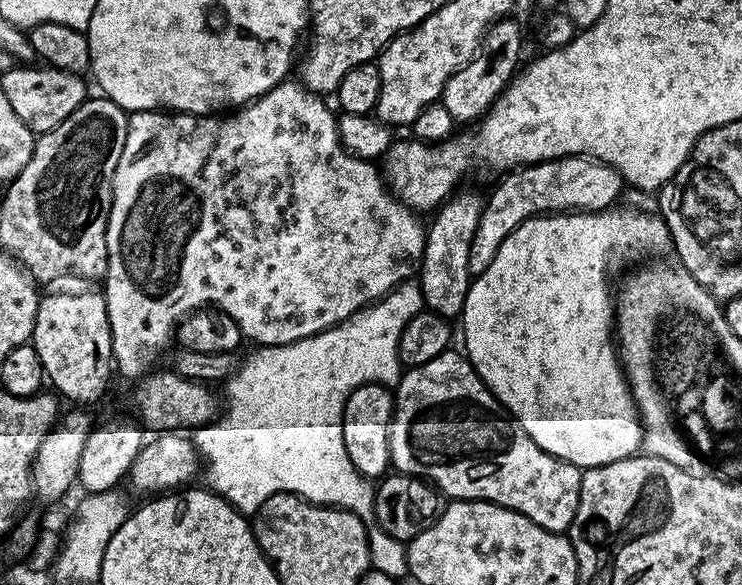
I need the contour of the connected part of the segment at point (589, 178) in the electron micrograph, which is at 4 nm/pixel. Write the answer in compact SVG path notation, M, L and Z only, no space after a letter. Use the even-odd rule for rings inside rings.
M565 156L562 160L547 160L541 164L521 166L505 175L504 180L489 196L478 220L478 230L474 230L474 242L470 242L470 262L468 275L475 278L481 276L494 262L494 254L498 254L498 246L522 226L532 216L569 213L573 210L581 212L603 212L613 207L620 196L622 177L616 169L598 160L583 156Z

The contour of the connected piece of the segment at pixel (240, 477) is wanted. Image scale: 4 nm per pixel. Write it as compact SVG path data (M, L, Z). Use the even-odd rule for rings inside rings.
M409 278L404 283L396 285L387 296L366 305L365 308L360 308L349 320L343 320L342 323L334 325L333 328L327 328L318 334L295 340L289 344L260 346L255 349L257 352L250 353L246 358L244 356L239 361L239 367L223 385L225 387L224 396L222 392L223 411L217 415L212 423L204 424L201 428L195 429L190 436L202 461L202 480L203 476L205 480L203 483L241 514L256 513L262 506L262 502L266 502L266 498L273 496L275 492L292 492L296 496L301 496L304 500L311 500L313 504L345 508L350 514L359 518L365 526L375 525L374 502L376 501L376 490L373 481L369 477L363 476L354 466L354 462L350 462L350 454L346 454L346 442L342 434L344 407L348 401L348 396L354 390L358 390L358 386L366 386L367 384L395 386L400 383L402 365L398 358L398 338L402 338L402 330L406 326L406 322L410 322L410 318L414 318L414 314L423 311L425 311L425 307L420 285L415 279Z

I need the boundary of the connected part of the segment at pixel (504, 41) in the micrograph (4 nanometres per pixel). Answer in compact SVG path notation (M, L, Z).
M512 19L497 20L480 43L480 51L446 82L442 103L446 106L446 110L450 110L453 121L476 122L483 118L521 67L520 51L524 48L524 32L520 29L519 22Z

